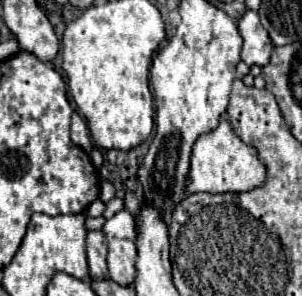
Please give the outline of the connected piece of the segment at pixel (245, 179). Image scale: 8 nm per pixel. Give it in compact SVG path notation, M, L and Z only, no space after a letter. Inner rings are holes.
M226 116L220 118L220 126L208 134L202 134L192 148L190 158L190 186L186 188L188 194L192 192L250 192L254 188L264 186L268 168L258 158L258 150L240 140L240 136L232 130Z

